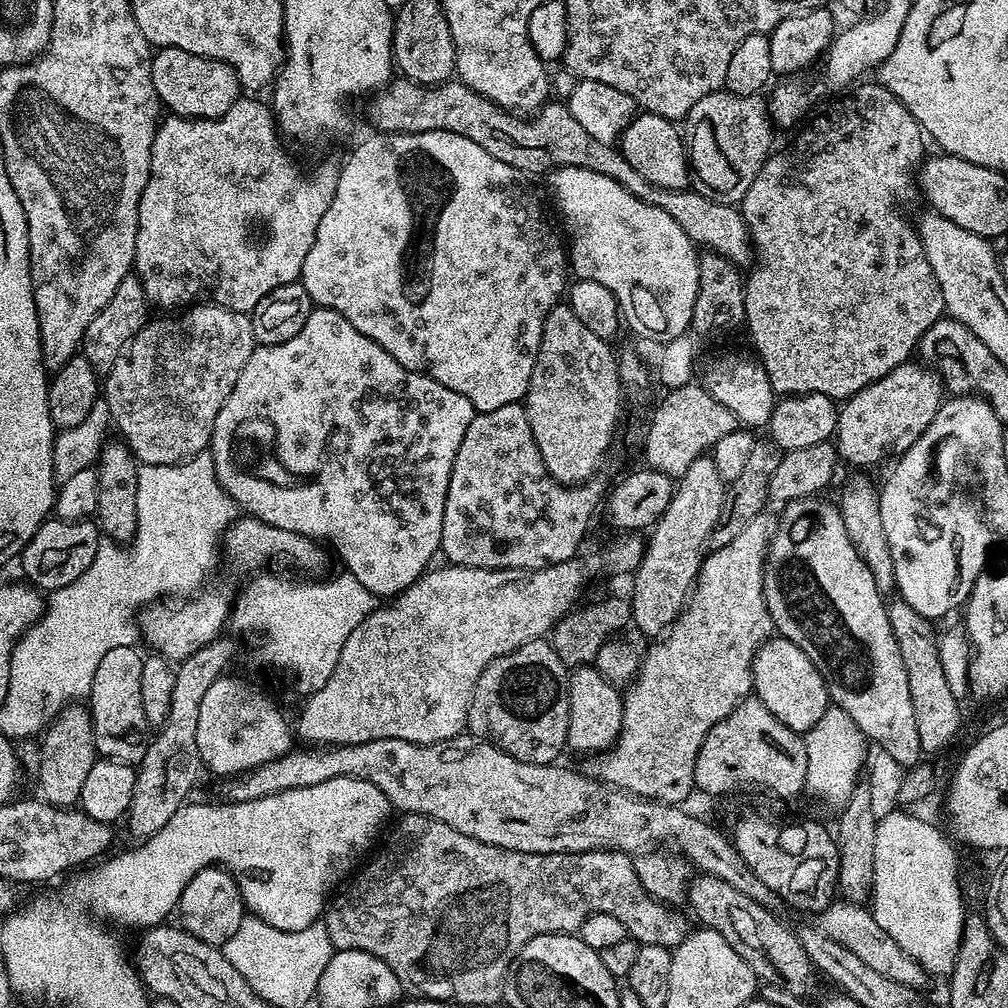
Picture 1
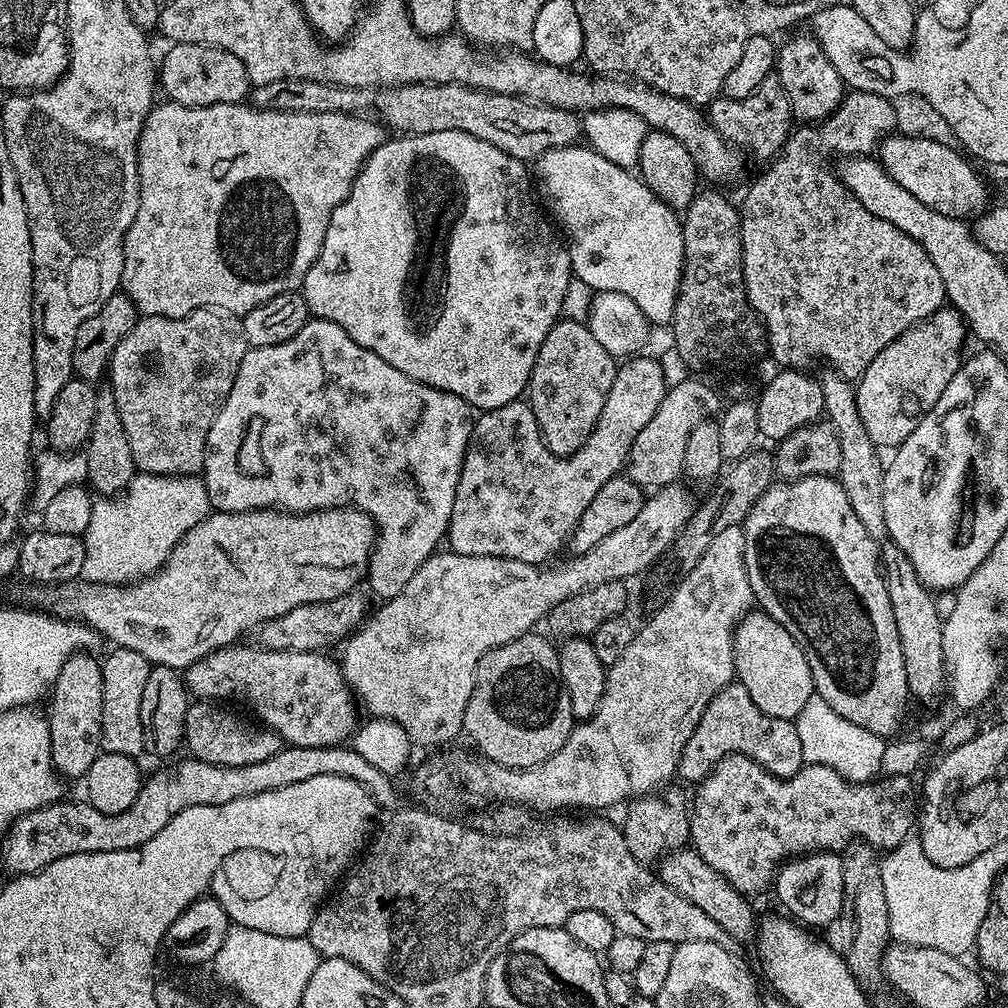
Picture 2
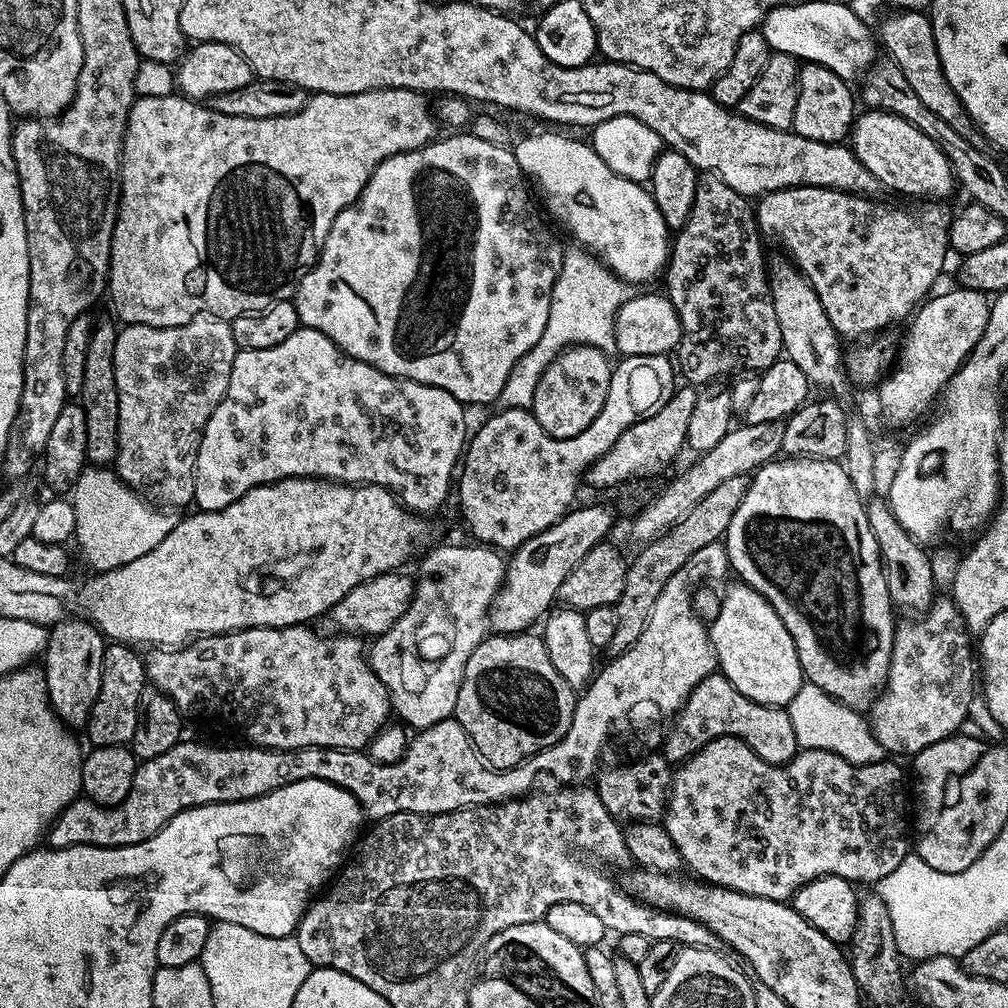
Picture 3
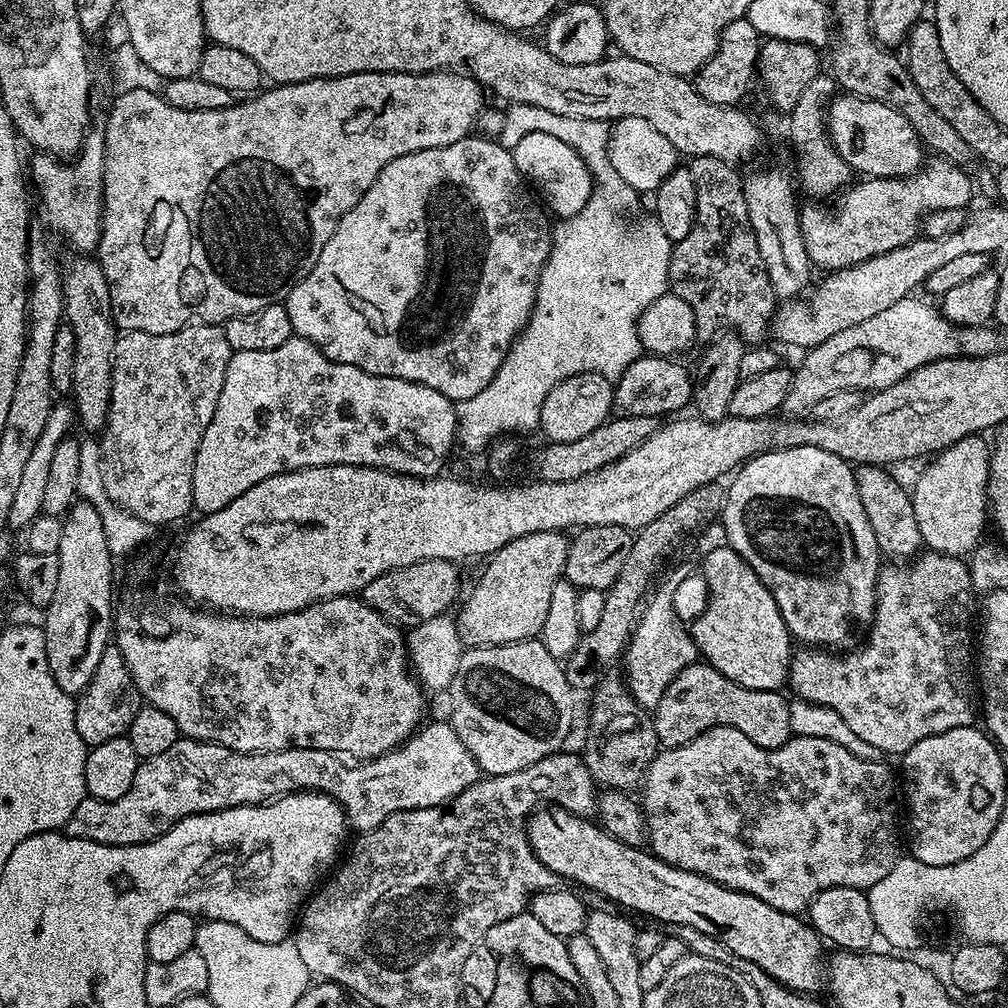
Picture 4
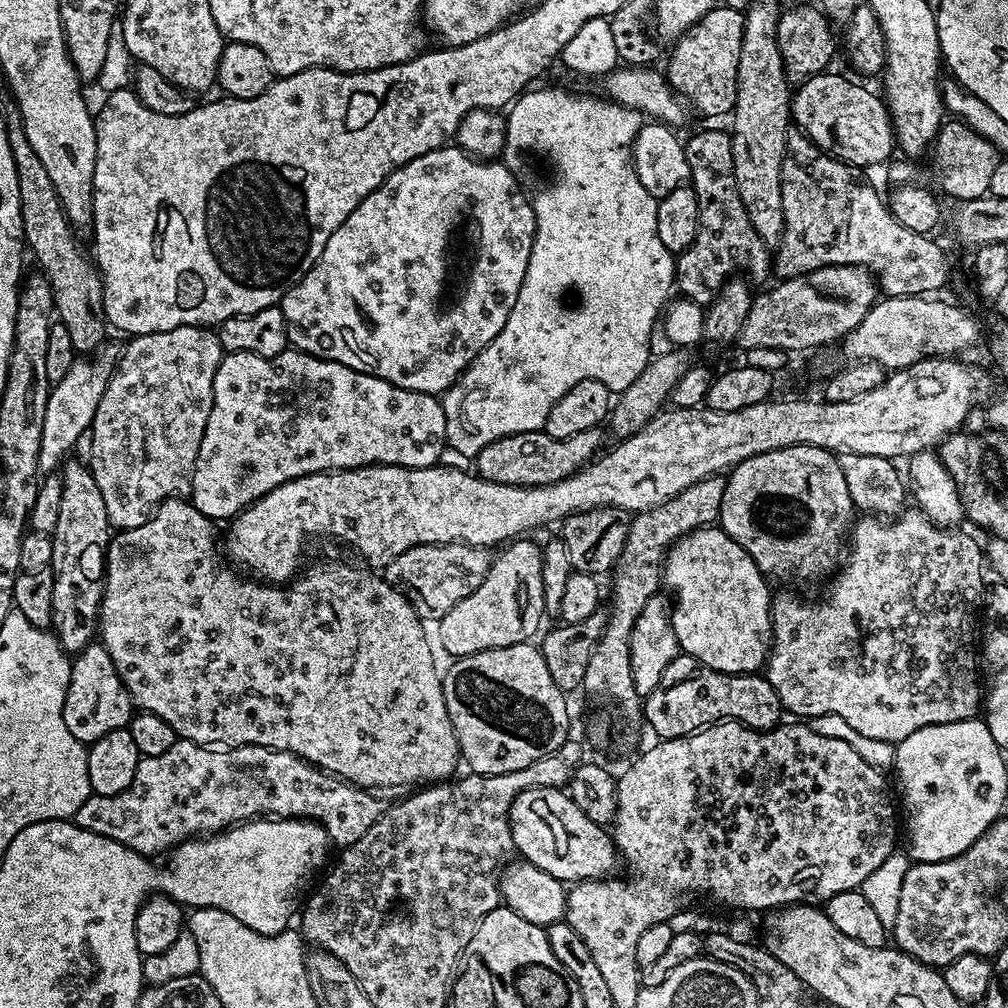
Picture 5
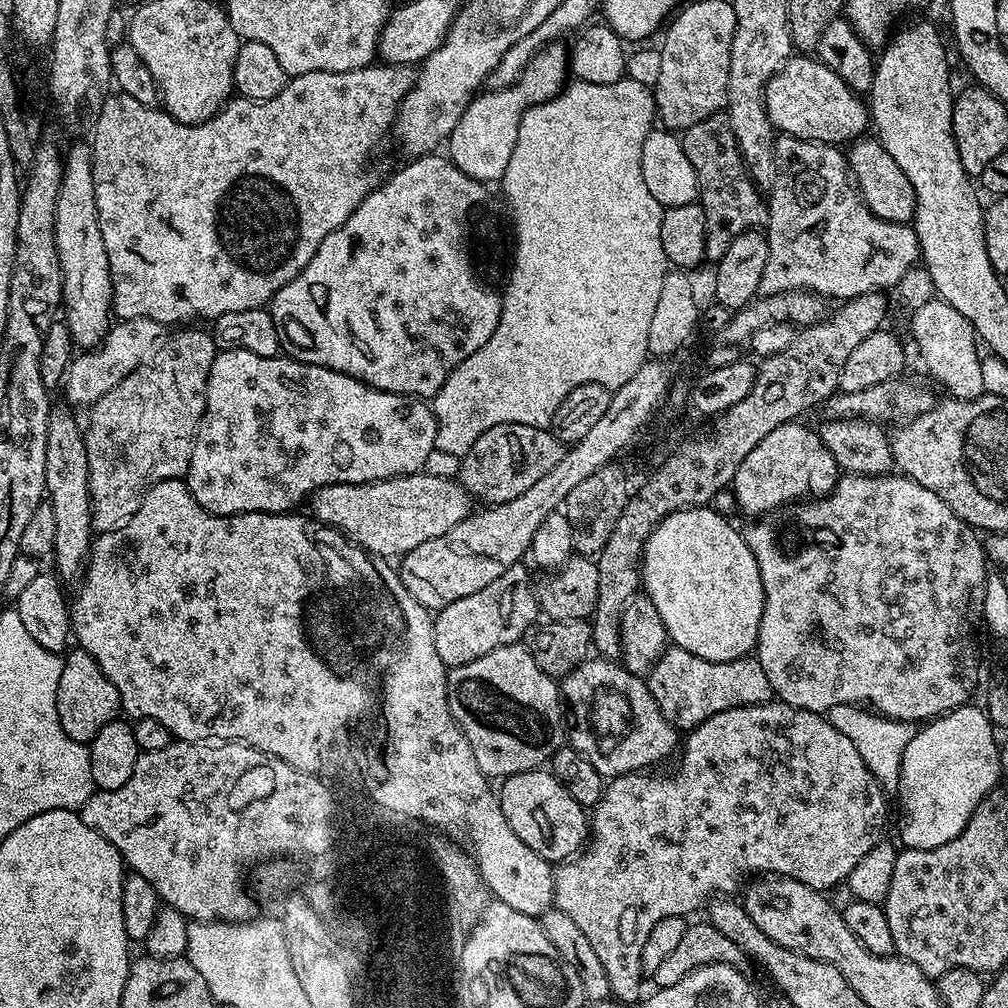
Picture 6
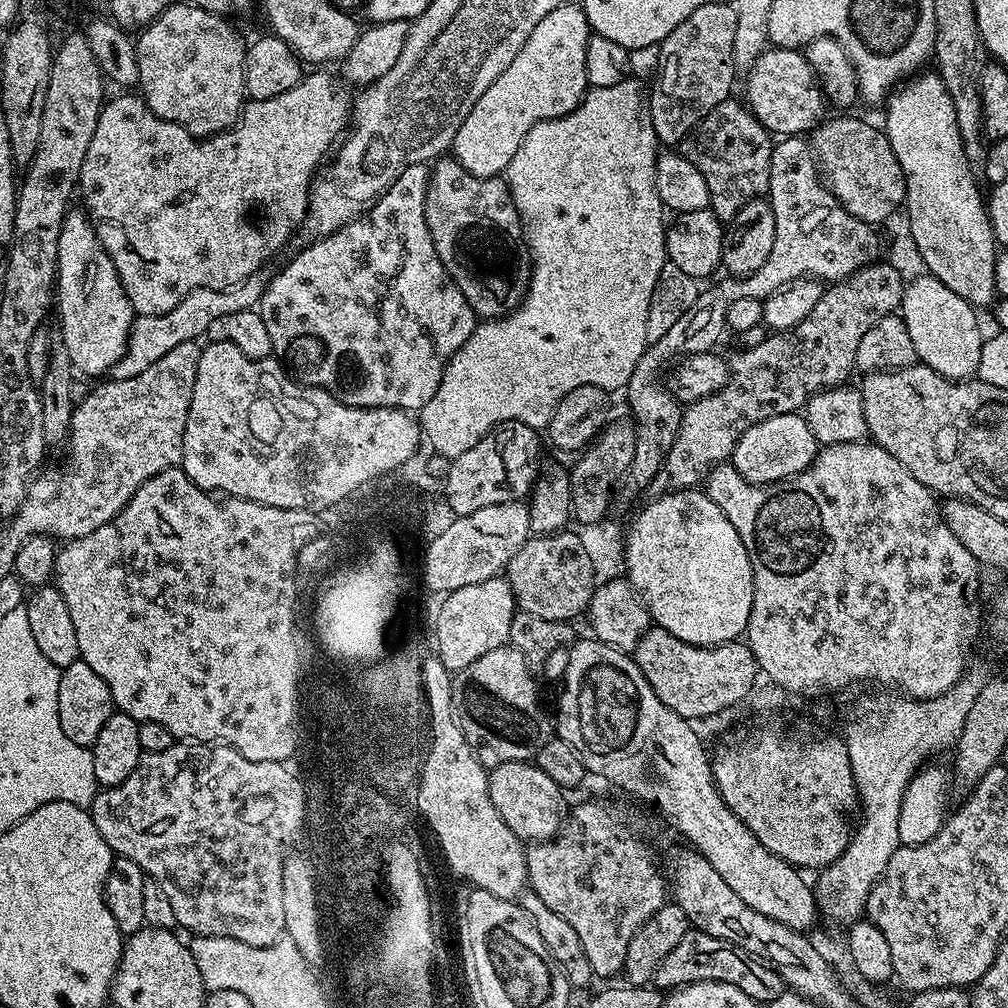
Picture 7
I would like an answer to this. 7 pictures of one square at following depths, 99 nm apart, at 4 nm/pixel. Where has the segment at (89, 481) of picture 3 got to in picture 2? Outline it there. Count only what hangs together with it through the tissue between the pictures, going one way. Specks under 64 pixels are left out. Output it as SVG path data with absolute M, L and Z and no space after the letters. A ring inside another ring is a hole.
M137 471L119 496L92 501L90 526L83 534L86 562L80 576L90 584L133 584L157 572L178 542L210 514L203 479L194 476L155 476Z

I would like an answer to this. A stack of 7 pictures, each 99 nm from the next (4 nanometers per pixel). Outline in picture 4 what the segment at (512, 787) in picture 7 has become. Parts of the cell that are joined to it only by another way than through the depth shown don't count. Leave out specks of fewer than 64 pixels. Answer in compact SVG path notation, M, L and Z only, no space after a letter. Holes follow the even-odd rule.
M537 807L528 817L526 827L528 841L534 854L556 877L564 879L565 876L566 879L573 880L574 883L581 884L582 887L589 888L590 891L597 892L598 895L605 896L616 904L621 904L621 906L616 905L621 909L629 908L629 910L624 909L629 913L641 912L642 915L649 916L652 920L661 920L664 924L702 930L702 934L710 934L726 946L730 946L730 950L734 950L738 958L746 958L762 966L762 970L766 970L770 978L774 978L782 986L793 988L796 992L816 994L819 993L819 988L825 987L826 964L823 959L820 961L822 937L799 915L779 912L774 910L774 906L762 902L762 898L754 898L745 892L735 892L710 878L670 866L643 847L635 848L618 842L618 838L611 836L605 828L600 827L599 823L575 816L565 808Z

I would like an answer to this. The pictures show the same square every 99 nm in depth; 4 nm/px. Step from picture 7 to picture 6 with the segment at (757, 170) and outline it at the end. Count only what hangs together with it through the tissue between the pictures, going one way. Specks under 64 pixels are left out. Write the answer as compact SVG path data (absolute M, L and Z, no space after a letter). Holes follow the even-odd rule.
M727 115L708 116L702 122L683 129L682 143L686 158L690 158L690 166L694 166L698 178L698 203L706 214L706 244L729 247L738 234L755 229L759 225L756 223L765 219L765 197L748 174Z

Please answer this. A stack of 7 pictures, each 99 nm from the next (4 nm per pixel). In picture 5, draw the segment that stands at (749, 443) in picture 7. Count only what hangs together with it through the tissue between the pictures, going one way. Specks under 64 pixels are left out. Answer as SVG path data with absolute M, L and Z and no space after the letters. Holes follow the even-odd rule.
M803 444L802 446L786 446L758 454L754 458L746 458L742 463L731 469L726 476L718 524L726 534L730 534L730 538L734 538L734 542L738 542L738 546L742 546L746 550L746 554L750 554L750 558L754 558L754 562L765 577L771 578L773 581L775 581L774 579L812 580L815 576L831 577L841 567L842 557L846 552L846 541L849 539L850 529L854 523L852 512L854 513L854 505L850 498L850 490L846 490L846 478L842 478L842 466L839 459L826 448Z

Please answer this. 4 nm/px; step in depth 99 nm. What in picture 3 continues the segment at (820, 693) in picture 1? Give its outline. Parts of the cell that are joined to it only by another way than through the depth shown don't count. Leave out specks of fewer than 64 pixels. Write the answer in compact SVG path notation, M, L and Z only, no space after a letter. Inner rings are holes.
M743 582L735 583L725 590L720 613L710 620L708 629L719 675L725 676L738 694L771 708L783 708L806 682L796 643L790 638L790 630L782 626L774 606L758 590Z

